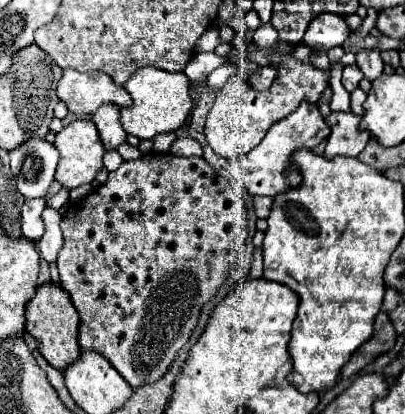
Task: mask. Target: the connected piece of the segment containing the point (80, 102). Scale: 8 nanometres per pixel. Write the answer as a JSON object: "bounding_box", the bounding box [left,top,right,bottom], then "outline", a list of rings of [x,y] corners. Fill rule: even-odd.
{"bounding_box":[58,68,132,114],"outline":[[[66,68],[58,82],[58,98],[66,102],[68,110],[74,114],[94,114],[94,110],[104,102],[116,106],[132,104],[130,94],[122,86],[116,86],[108,74],[78,72],[72,68]]]}

